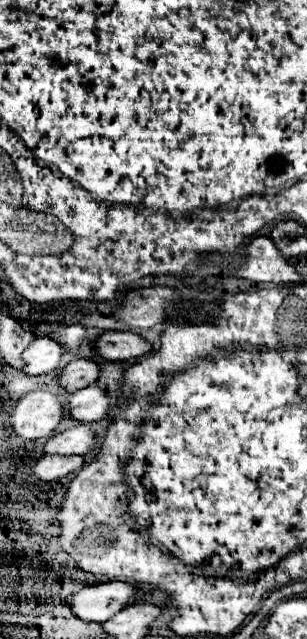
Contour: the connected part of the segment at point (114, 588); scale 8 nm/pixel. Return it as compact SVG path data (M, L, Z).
M122 581L94 583L70 597L70 609L82 621L104 623L114 613L128 607L134 593L136 589Z

